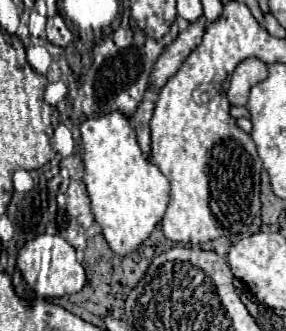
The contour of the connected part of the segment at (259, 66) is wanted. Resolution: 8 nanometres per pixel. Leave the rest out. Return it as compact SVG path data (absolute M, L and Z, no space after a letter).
M244 60L236 66L232 82L228 88L228 100L232 106L246 106L248 92L256 82L262 82L268 76L266 64L262 60Z

